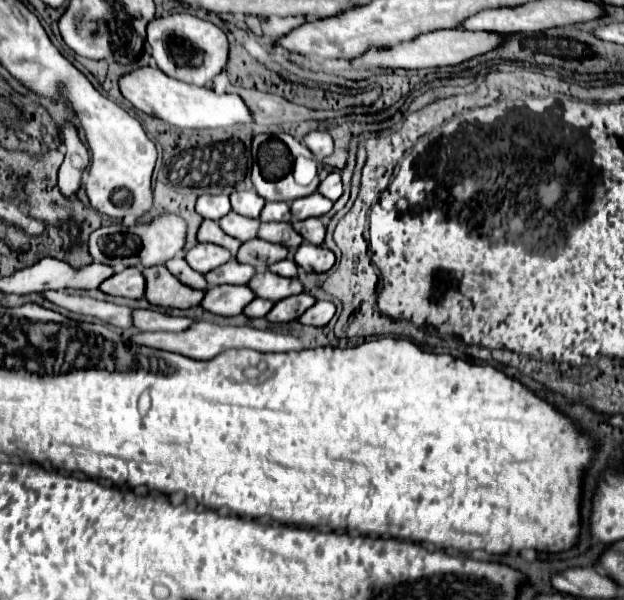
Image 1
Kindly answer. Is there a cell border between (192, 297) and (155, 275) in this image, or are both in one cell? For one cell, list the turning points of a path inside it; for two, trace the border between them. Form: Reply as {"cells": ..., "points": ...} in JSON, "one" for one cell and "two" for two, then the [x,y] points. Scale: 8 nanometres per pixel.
{"cells":"one","points":[[152,283]]}

